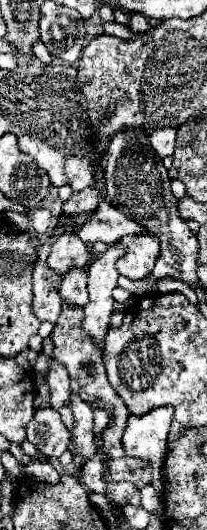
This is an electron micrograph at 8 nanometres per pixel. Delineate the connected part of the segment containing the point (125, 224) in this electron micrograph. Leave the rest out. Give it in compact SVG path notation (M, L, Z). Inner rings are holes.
M101 201L97 207L97 215L87 221L81 231L77 233L85 243L95 243L103 241L107 245L115 243L119 237L125 235L139 235L139 233L149 233L145 231L139 223L133 219L127 219L121 211L117 211L111 203Z

